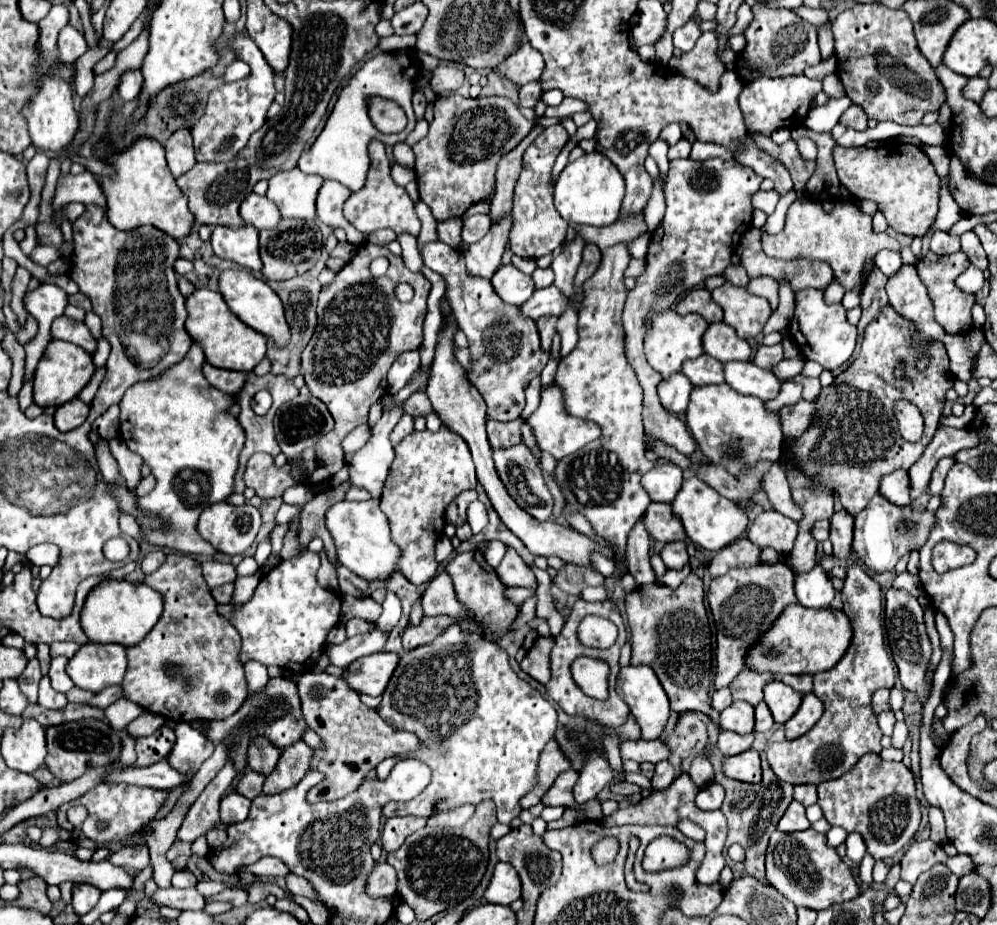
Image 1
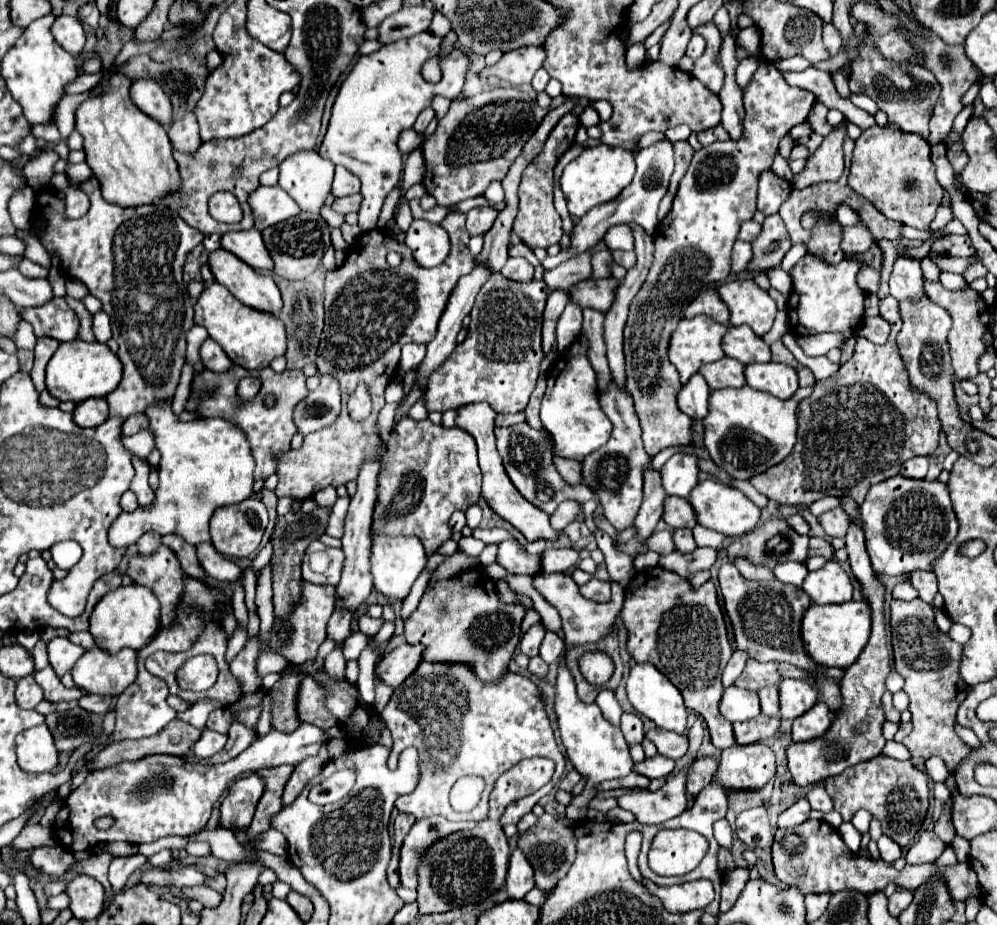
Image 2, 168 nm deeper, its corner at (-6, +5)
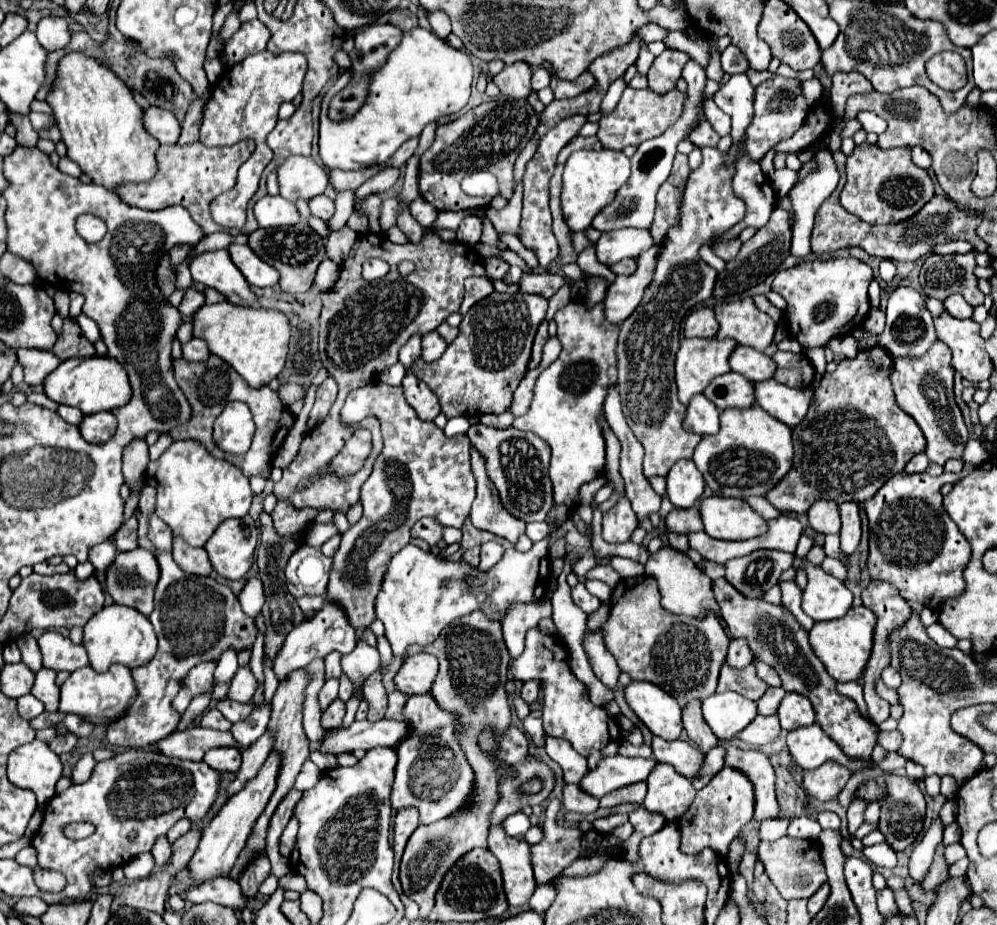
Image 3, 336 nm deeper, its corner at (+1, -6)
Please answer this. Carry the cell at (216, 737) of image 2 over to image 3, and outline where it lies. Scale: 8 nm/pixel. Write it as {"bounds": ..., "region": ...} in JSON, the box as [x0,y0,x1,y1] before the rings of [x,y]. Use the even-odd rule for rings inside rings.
{"bounds":[202,747,242,773],"region":[[[216,747],[216,749],[208,749],[208,753],[204,753],[202,761],[216,771],[236,773],[240,769],[242,757],[236,747]]]}

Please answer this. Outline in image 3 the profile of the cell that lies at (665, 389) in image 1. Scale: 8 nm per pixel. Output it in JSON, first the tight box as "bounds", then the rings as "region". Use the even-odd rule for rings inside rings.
{"bounds":[684,393,720,435],"region":[[[698,393],[688,403],[686,417],[684,417],[684,429],[698,433],[698,435],[716,433],[716,429],[720,427],[718,415],[720,411],[712,405],[712,401],[708,401],[702,393]]]}

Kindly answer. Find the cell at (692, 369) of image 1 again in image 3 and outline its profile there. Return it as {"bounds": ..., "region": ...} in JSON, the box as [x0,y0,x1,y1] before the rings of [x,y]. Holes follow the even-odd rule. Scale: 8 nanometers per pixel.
{"bounds":[704,371,754,409],"region":[[[730,371],[730,373],[724,373],[720,377],[716,377],[706,389],[704,389],[704,395],[714,403],[718,405],[718,409],[728,409],[728,407],[750,407],[754,403],[754,397],[752,397],[752,383]]]}

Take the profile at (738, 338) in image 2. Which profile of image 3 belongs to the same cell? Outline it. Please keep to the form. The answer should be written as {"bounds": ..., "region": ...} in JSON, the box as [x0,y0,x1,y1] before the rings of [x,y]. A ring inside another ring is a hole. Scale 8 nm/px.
{"bounds":[730,345,776,381],"region":[[[738,345],[730,355],[730,369],[744,375],[748,381],[764,381],[774,375],[776,363],[762,351]]]}

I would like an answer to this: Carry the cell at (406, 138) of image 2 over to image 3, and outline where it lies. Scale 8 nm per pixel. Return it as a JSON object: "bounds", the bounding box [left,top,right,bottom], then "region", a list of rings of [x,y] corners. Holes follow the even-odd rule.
{"bounds":[356,167,400,197],"region":[[[384,167],[380,173],[376,173],[374,177],[370,177],[358,191],[356,191],[356,197],[366,197],[370,193],[382,193],[386,189],[390,189],[400,177],[400,169],[396,167]]]}

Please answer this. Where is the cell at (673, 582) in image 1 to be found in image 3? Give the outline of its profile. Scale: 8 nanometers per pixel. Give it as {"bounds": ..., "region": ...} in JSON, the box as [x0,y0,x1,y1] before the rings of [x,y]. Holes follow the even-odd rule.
{"bounds":[698,560,724,581],"region":[[[702,560],[698,563],[698,569],[704,569],[704,573],[706,573],[712,581],[724,575],[724,564],[710,563],[710,561]]]}

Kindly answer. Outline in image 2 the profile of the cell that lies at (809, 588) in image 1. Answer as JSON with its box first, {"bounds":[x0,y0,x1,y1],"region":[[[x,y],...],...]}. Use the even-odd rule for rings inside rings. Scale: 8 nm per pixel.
{"bounds":[803,560,853,604],"region":[[[835,560],[815,572],[809,572],[803,582],[803,590],[815,604],[843,604],[853,596],[851,578]]]}

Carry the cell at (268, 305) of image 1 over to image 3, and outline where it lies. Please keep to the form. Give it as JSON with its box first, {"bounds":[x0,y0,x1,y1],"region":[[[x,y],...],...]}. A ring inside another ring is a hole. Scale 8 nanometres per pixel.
{"bounds":[190,249,258,307],"region":[[[226,249],[208,251],[194,257],[190,263],[190,271],[192,271],[194,281],[202,283],[204,287],[216,289],[232,305],[254,307],[258,303],[244,275],[230,261],[230,255]]]}

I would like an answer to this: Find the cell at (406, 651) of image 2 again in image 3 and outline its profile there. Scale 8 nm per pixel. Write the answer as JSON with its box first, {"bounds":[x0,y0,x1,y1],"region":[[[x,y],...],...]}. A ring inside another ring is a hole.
{"bounds":[394,653,438,695],"region":[[[418,653],[414,657],[406,657],[400,671],[394,675],[394,685],[398,691],[412,695],[430,691],[430,685],[438,673],[438,661],[434,655]]]}

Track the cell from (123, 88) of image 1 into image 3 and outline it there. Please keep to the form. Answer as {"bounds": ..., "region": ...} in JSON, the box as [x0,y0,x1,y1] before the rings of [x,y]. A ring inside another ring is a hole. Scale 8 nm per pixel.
{"bounds":[142,107,180,143],"region":[[[146,107],[142,115],[144,129],[158,139],[158,143],[176,143],[180,137],[180,123],[176,121],[174,113],[168,113],[166,109],[160,107]]]}

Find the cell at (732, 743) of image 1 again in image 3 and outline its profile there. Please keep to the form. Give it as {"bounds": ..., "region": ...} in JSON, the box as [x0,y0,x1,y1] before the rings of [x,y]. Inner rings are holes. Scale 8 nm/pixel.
{"bounds":[736,715,780,747],"region":[[[772,715],[772,717],[756,717],[752,721],[752,725],[748,725],[748,729],[740,731],[736,737],[744,743],[750,743],[750,745],[756,745],[756,747],[764,747],[768,743],[772,743],[780,733],[780,723],[778,723],[778,717]]]}

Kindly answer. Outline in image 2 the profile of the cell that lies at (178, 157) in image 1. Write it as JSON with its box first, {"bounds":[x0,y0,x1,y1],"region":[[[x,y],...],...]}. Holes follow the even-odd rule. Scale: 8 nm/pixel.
{"bounds":[169,114,201,152],"region":[[[187,114],[181,120],[173,122],[169,128],[169,138],[175,150],[179,152],[195,152],[201,146],[199,138],[199,124],[195,114]]]}

